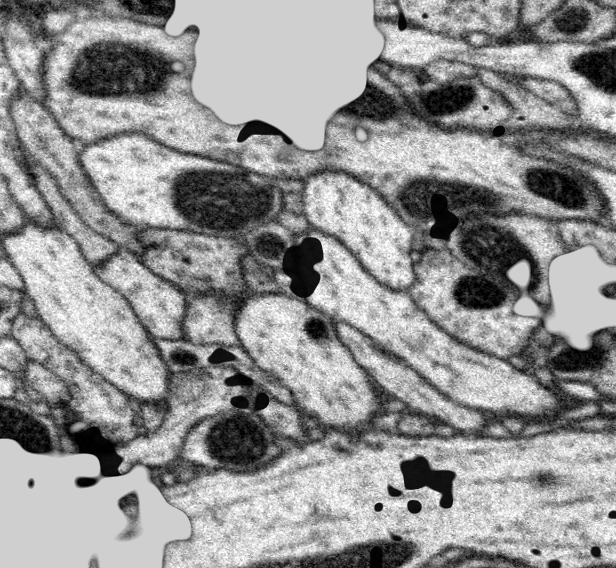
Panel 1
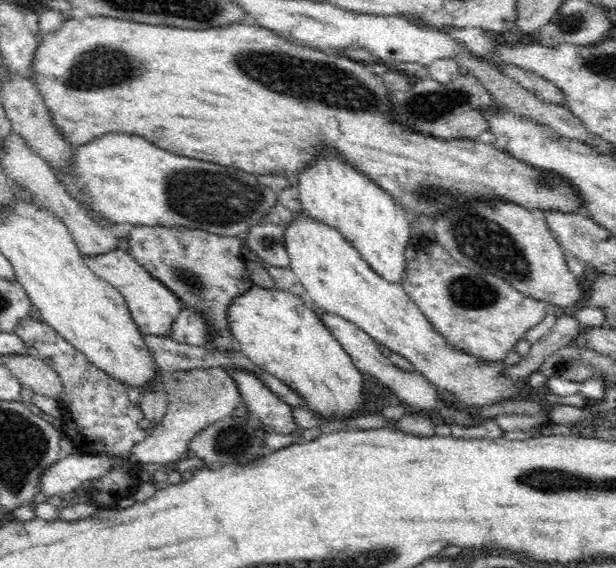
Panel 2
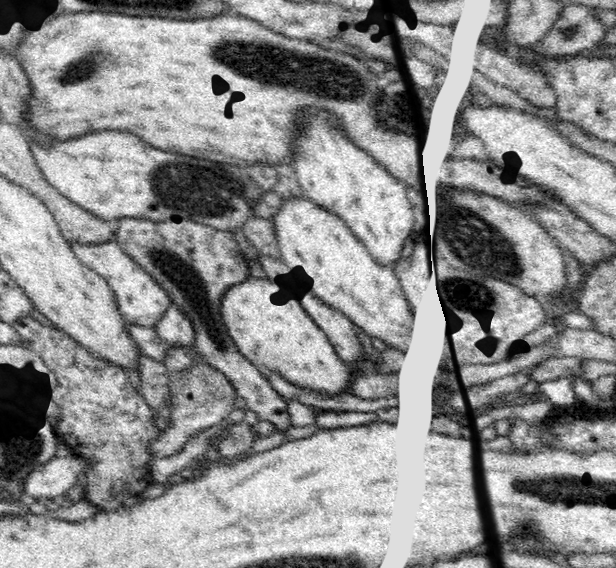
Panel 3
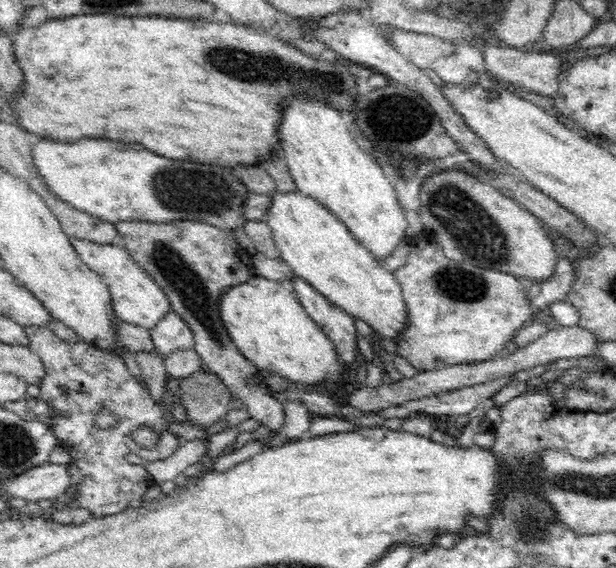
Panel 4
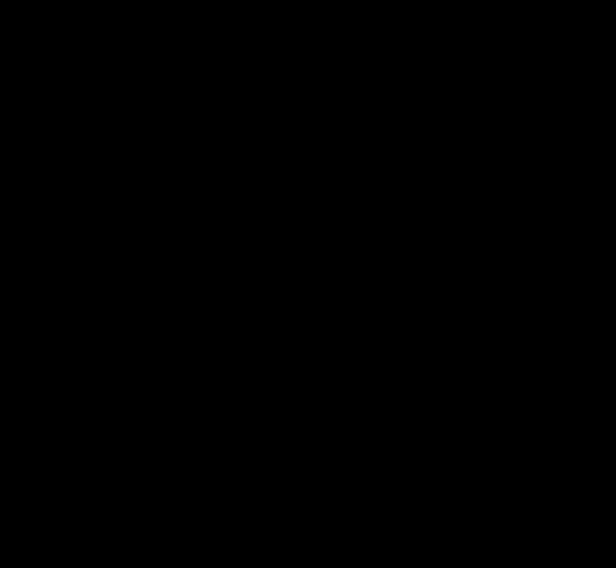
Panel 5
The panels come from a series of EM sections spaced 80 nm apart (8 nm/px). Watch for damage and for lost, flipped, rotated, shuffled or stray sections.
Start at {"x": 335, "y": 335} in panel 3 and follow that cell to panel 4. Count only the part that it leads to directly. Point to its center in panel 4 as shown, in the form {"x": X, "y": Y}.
{"x": 341, "y": 328}

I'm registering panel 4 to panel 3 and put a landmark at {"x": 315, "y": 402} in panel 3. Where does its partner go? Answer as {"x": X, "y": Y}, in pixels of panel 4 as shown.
{"x": 317, "y": 407}

